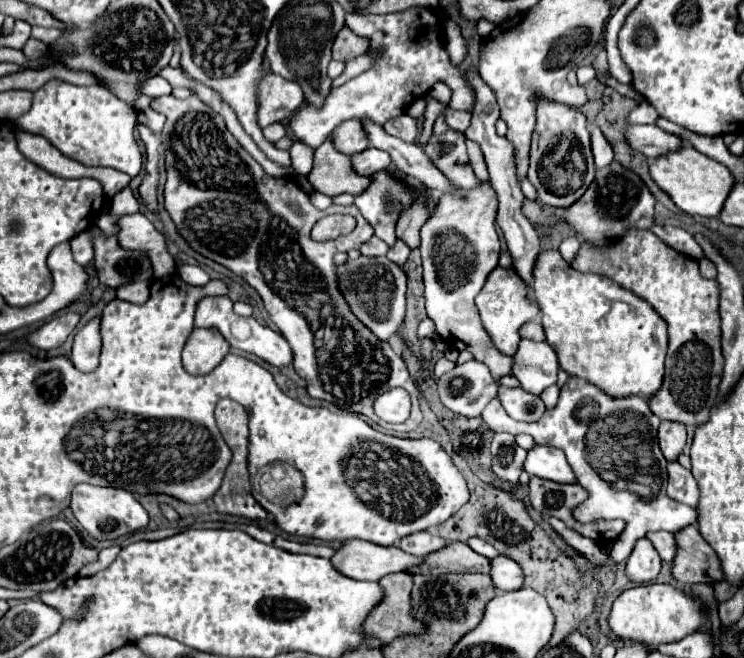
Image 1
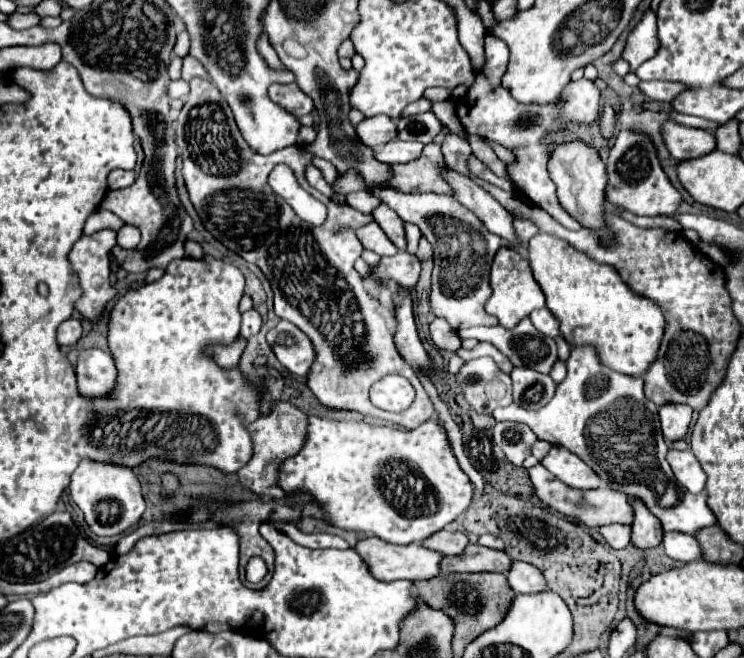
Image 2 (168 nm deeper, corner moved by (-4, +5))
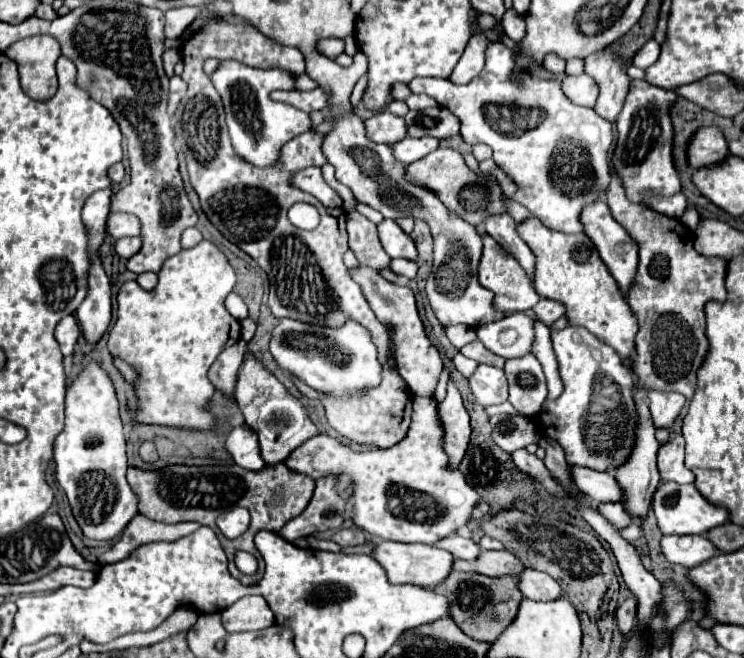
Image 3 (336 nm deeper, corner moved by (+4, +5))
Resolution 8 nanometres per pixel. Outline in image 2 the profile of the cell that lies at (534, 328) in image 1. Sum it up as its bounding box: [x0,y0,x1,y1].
[530,307,560,337]

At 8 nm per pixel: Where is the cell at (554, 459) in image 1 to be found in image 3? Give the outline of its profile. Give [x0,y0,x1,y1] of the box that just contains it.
[570,465,622,503]

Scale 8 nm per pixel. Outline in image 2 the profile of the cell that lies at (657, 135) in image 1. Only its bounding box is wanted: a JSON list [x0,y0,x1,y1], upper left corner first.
[664,121,716,161]

